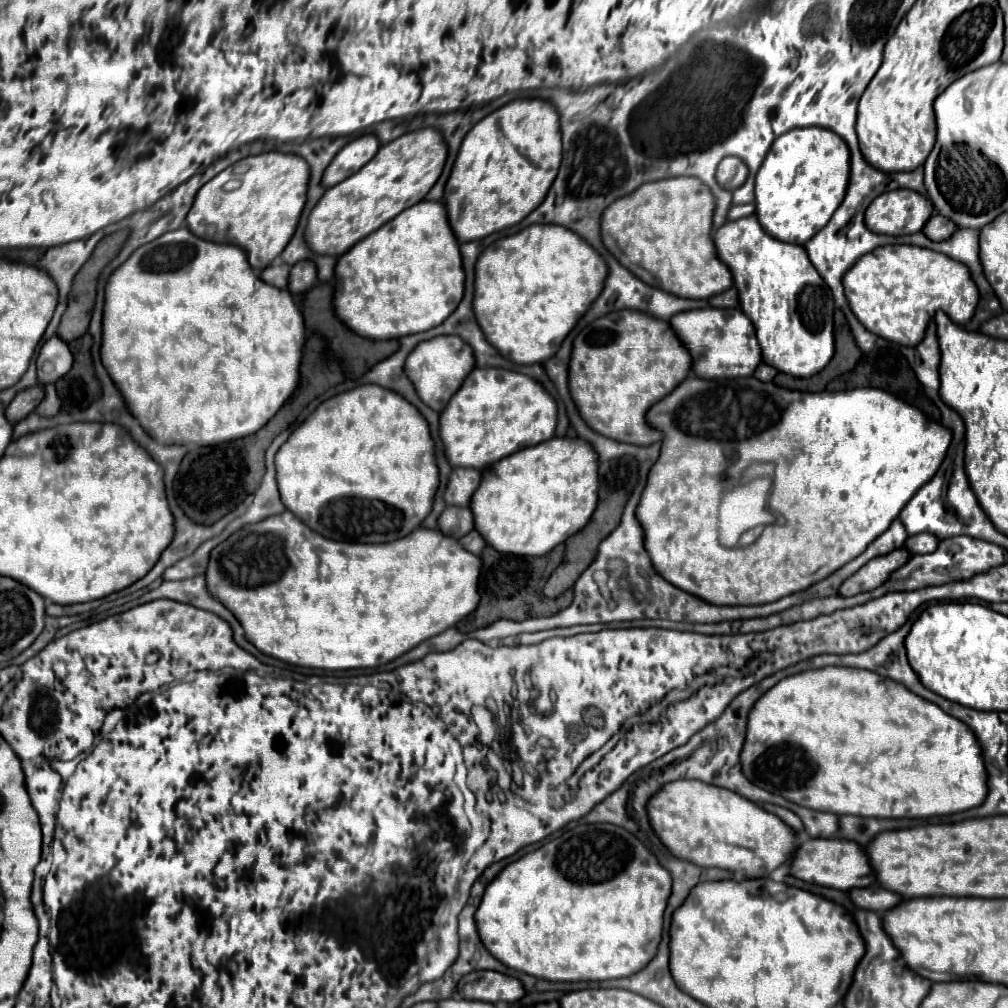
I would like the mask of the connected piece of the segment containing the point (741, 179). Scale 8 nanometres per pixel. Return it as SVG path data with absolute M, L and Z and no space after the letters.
M736 156L724 158L718 166L718 172L716 172L718 184L726 190L740 188L746 182L746 178L748 178L748 166Z

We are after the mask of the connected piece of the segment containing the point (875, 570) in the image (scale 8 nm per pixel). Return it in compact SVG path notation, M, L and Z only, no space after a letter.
M904 546L896 548L888 554L872 558L858 572L854 572L848 580L844 580L844 584L840 586L840 596L854 596L860 592L874 590L876 586L884 584L898 568L902 568L904 562L908 562L910 558L912 558L912 554L908 554L908 550Z

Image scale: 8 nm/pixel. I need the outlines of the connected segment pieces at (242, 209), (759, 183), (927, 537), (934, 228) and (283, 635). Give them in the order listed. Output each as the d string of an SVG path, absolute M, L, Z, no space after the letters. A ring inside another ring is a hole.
M264 152L242 158L202 186L186 216L186 224L198 238L244 248L252 268L262 272L292 240L308 200L308 182L310 170L302 156ZM234 178L238 180L239 188L232 192L224 190L222 186Z
M794 128L778 136L756 176L756 214L762 228L790 244L806 244L822 230L846 196L850 150L828 128Z
M916 534L916 536L910 536L906 540L906 548L912 552L912 554L928 554L932 550L938 548L938 538L934 534Z
M934 214L930 220L928 220L928 224L924 226L924 234L928 236L928 238L932 238L932 240L948 240L954 232L958 230L958 226L952 222L952 220L948 220L948 218L944 218L944 216L940 216L940 214Z
M286 510L280 516L266 518L264 522L258 522L252 526L244 526L242 530L232 534L226 542L216 546L210 554L206 580L208 580L208 590L212 590L212 594L216 594L216 598L220 598L236 614L236 618L242 622L242 628L248 636L248 640L264 654L274 656L274 658L294 664L294 666L324 668L324 670L350 670L350 668L376 668L376 666L388 664L394 658L416 648L420 642L442 634L444 630L452 628L456 622L460 622L462 618L472 614L480 602L480 594L478 594L480 568L482 568L480 556L464 550L456 538L442 534L440 530L418 528L416 532L408 534L406 538L386 543L336 542L336 540L322 538L320 534L310 530L300 518L296 518L292 512Z

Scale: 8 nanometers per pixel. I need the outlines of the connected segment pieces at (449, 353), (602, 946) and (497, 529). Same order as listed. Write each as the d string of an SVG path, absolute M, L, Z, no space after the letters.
M436 336L432 340L426 340L416 346L416 350L408 356L408 376L412 378L418 396L432 408L442 412L448 404L448 400L456 394L456 390L462 386L464 378L474 370L474 350L468 342L464 342L460 336Z
M580 824L508 864L488 884L476 922L492 956L530 976L552 982L626 978L656 956L670 890L670 872L632 832L614 824Z
M550 438L548 442L540 442L540 446L530 446L530 448L524 448L520 452L508 456L508 458L502 458L500 462L496 462L496 466L488 466L488 470L484 470L482 484L476 490L476 494L472 496L470 508L472 508L474 518L476 518L476 528L480 530L480 534L484 534L486 542L490 546L494 546L502 554L518 554L518 556L542 556L542 554L548 554L558 544L566 542L568 536L572 536L578 530L582 530L588 524L590 516L594 514L594 510L598 506L598 488L600 488L598 470L600 470L600 458L598 458L596 450L592 448L592 444L586 442L586 440L582 440L582 438Z

